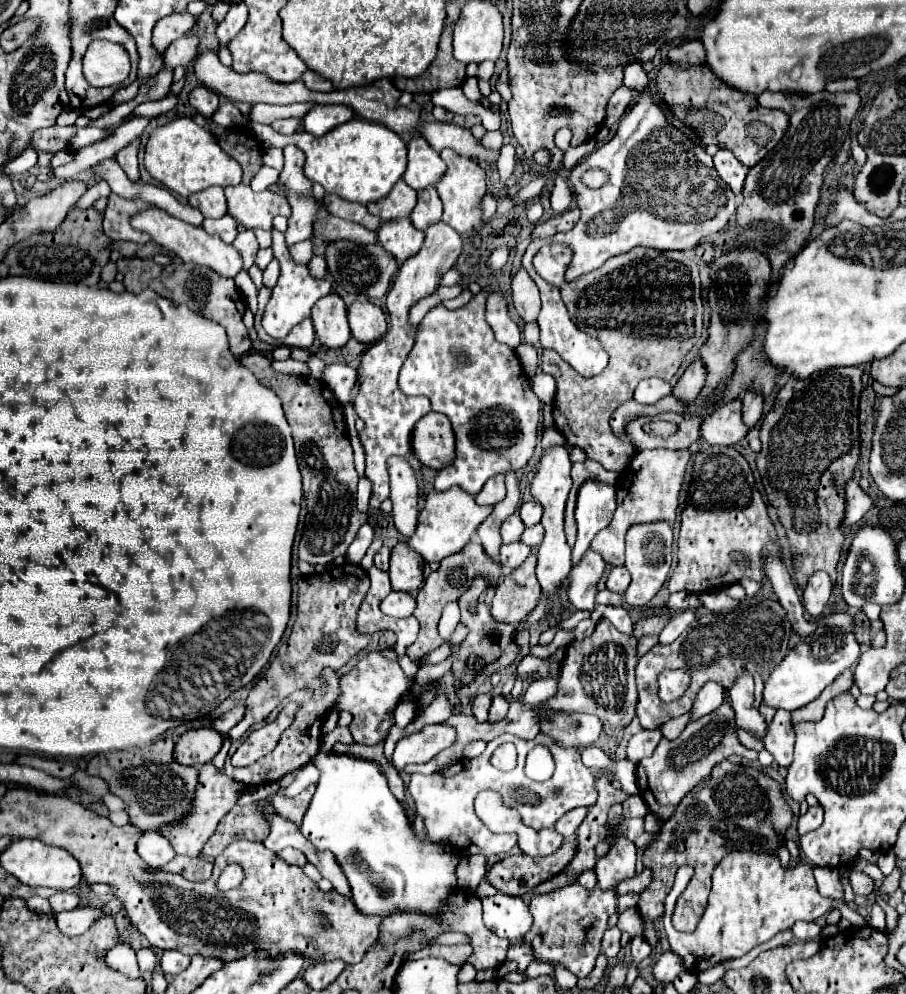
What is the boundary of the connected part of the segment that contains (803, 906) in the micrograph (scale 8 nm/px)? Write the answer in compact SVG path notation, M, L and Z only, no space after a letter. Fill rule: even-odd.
M733 850L713 871L709 904L697 928L693 932L677 932L671 924L671 914L679 894L684 892L691 877L691 867L682 866L677 870L671 892L665 898L663 914L663 926L667 930L671 950L683 960L683 966L691 974L699 974L705 968L711 968L725 960L741 958L755 946L771 940L777 932L789 930L797 920L817 920L825 916L831 908L839 908L842 917L849 920L853 927L868 925L867 920L857 911L843 906L839 900L825 898L819 894L813 878L813 868L805 860L797 862L797 866L783 870L777 856L769 856L763 852ZM753 868L759 868L759 874L753 872Z

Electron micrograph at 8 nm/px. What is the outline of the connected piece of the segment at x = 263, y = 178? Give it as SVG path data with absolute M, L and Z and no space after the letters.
M261 166L259 172L255 174L255 178L251 180L251 188L253 190L265 190L273 182L277 182L277 170L269 168L269 166Z

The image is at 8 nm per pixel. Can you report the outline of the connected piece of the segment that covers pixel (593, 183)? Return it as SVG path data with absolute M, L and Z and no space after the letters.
M591 168L583 174L583 184L587 184L589 188L599 188L607 182L607 172L601 168Z

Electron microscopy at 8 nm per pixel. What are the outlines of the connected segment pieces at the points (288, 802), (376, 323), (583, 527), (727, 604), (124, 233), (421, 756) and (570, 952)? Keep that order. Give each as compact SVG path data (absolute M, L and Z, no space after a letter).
M311 784L309 788L305 788L305 790L303 790L299 796L295 796L295 798L285 798L283 792L277 792L275 796L271 796L271 798L267 798L267 800L275 806L275 810L277 810L283 818L289 818L289 820L295 822L295 824L301 824L303 814L307 812L307 806L309 806L309 802L311 802L311 798L313 798L313 792L315 792L315 784Z
M353 302L347 308L351 334L363 344L373 344L385 334L387 322L383 310L373 302Z
M587 478L577 492L577 504L575 504L575 518L579 532L571 554L573 566L589 550L593 536L605 526L609 526L613 512L615 512L615 488L597 478Z
M719 590L719 592L705 592L705 594L699 594L701 602L703 602L703 608L713 613L729 613L733 611L739 602L729 598L725 590Z
M111 194L107 200L107 210L105 210L105 220L103 220L103 230L105 230L107 238L129 240L129 242L137 242L137 244L145 244L147 240L151 240L149 234L139 232L131 226L131 216L135 216L137 212L141 212L145 208L153 208L153 204L139 200L139 198L129 200L129 198Z
M431 724L419 734L399 740L391 762L397 768L397 772L403 772L403 768L409 764L429 762L435 754L439 754L443 748L449 748L453 742L455 742L455 730L451 726Z
M573 882L547 894L533 894L529 902L533 924L523 942L531 946L537 962L559 962L577 978L585 978L601 954L601 938L607 930L609 916L615 914L615 906L615 888L601 890L599 884L587 890L579 882Z

